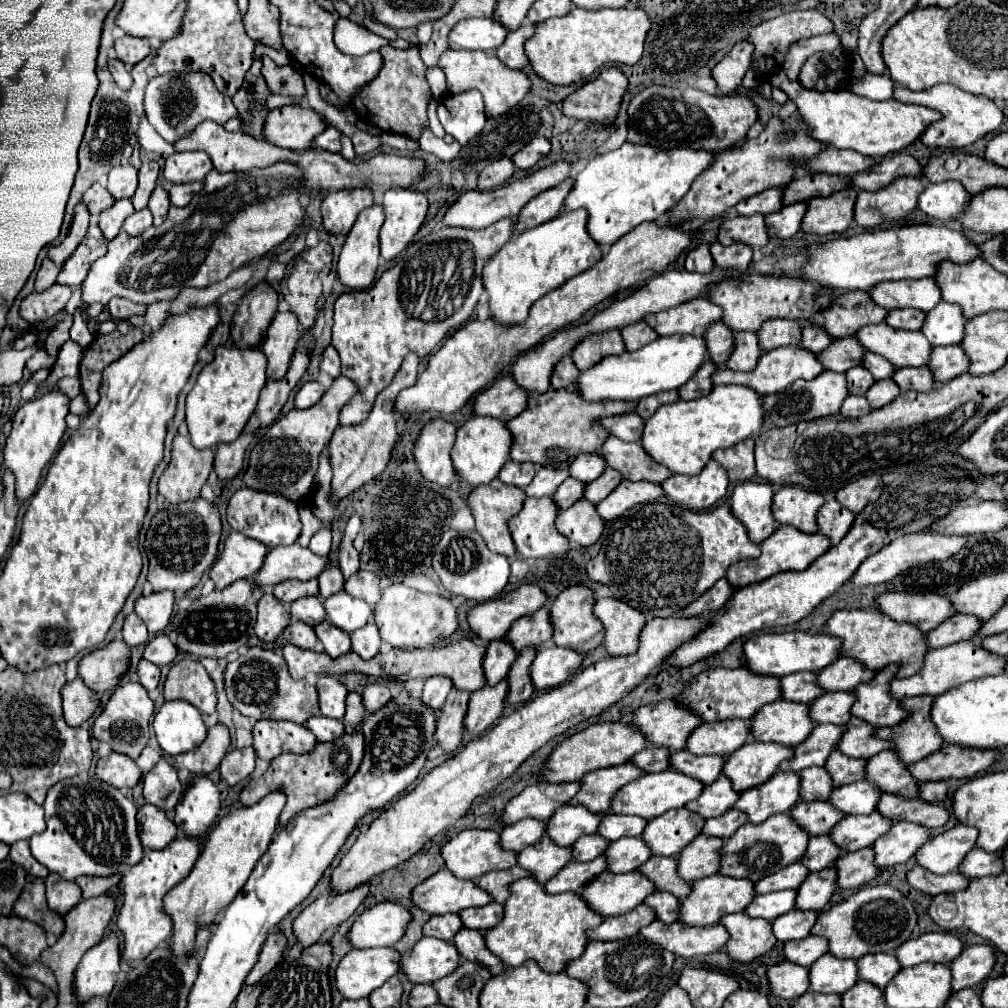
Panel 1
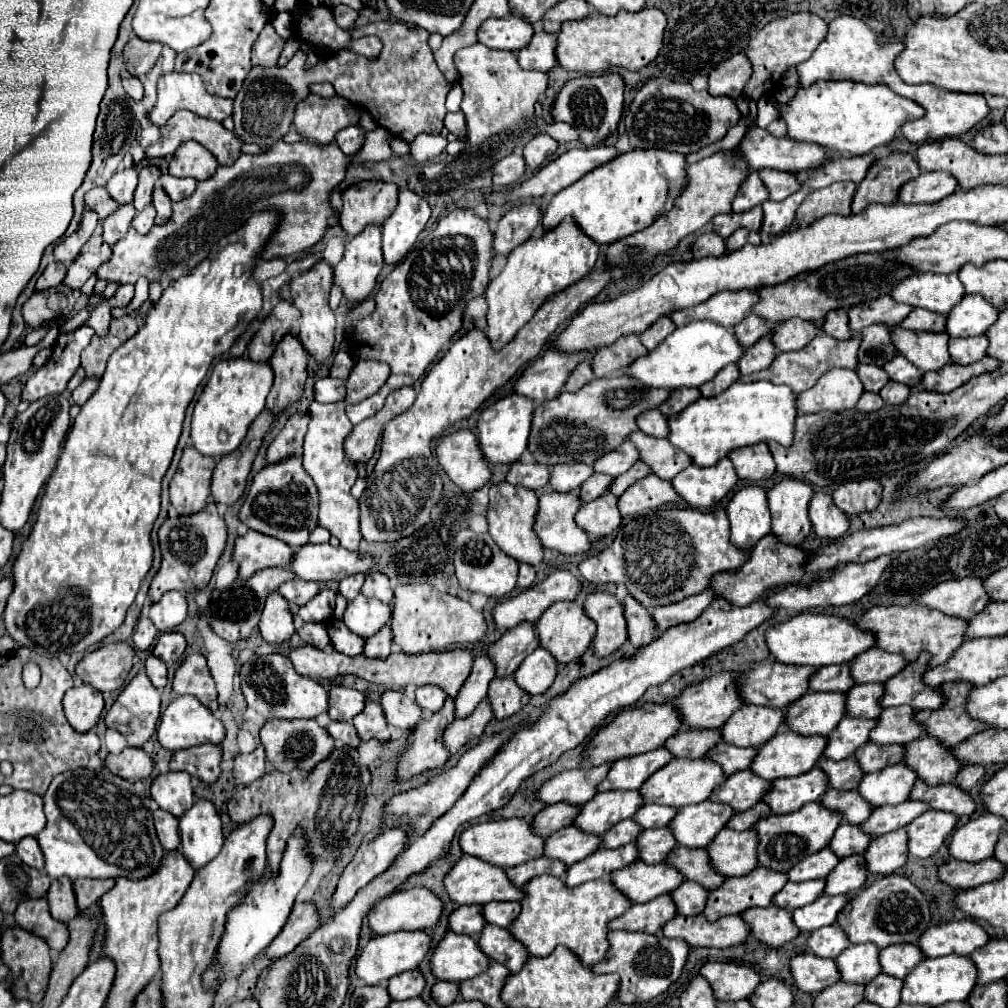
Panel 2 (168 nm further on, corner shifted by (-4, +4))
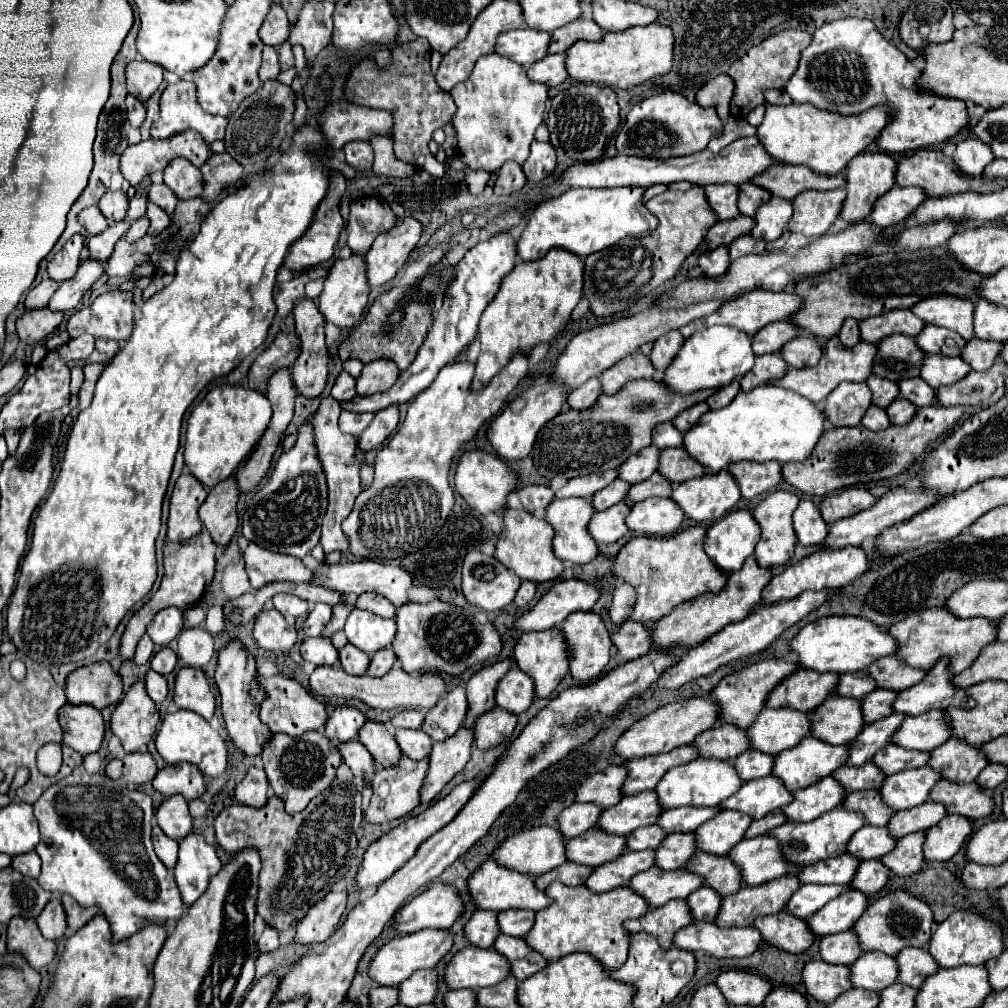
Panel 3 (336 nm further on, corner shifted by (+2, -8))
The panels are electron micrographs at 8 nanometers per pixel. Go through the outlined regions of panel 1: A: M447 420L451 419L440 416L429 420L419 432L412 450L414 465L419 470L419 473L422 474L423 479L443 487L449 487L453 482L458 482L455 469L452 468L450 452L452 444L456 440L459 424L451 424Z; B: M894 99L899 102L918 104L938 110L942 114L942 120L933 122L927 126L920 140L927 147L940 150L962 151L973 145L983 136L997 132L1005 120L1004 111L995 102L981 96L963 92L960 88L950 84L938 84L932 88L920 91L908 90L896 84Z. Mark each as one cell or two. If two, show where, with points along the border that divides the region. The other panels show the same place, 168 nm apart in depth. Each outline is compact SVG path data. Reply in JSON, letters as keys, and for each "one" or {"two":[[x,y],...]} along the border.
{"A":"one","B":"one"}

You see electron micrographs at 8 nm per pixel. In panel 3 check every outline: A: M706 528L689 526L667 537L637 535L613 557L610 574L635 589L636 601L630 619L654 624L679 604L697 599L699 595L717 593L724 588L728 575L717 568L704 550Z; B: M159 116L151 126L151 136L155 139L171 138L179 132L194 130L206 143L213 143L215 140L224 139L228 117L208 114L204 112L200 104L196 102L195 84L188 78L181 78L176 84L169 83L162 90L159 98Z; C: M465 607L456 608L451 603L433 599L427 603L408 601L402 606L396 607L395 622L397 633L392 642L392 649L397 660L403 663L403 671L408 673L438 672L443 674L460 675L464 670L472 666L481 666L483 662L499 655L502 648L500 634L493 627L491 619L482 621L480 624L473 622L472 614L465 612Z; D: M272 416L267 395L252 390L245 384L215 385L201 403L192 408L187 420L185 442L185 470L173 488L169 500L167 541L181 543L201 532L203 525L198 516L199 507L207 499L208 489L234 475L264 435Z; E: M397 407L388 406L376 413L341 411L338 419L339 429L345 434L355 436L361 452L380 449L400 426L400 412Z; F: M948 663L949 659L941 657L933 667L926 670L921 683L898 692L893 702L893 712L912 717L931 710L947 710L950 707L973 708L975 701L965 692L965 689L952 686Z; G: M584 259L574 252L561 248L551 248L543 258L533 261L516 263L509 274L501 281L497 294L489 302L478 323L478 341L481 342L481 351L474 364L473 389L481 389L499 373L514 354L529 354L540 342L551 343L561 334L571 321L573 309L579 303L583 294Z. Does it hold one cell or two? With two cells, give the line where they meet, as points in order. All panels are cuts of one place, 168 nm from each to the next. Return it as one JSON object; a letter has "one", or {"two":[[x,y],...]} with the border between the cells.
{"A":"one","B":"one","C":"one","D":{"two":[[185,470],[187,469],[207,489]]},"E":{"two":[[375,413],[373,419],[357,439]]},"F":"one","G":"one"}

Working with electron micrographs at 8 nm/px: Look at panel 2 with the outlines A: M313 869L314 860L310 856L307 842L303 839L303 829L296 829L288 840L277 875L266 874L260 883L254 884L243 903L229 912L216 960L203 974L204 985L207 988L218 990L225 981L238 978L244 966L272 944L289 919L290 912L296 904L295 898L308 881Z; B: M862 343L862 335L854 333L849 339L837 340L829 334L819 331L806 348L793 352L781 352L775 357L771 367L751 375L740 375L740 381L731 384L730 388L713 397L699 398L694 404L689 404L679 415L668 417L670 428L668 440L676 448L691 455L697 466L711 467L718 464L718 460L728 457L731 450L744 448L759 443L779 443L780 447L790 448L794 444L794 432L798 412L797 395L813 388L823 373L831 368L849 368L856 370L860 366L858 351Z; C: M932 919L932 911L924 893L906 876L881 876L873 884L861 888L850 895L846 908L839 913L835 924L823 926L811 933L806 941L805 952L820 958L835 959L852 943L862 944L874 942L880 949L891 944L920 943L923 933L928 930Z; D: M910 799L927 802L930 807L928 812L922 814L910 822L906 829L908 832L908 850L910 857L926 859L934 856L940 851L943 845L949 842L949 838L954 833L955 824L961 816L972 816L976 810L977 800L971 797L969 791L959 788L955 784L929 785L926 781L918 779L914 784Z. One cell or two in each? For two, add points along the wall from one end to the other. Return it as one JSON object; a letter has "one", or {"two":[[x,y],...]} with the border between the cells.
{"A":"one","B":{"two":[[740,381],[766,380],[777,384],[784,383],[796,395]]},"C":{"two":[[836,922],[845,932],[852,942]]},"D":{"two":[[930,809],[953,811],[959,816]]}}

